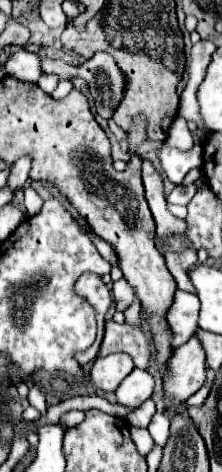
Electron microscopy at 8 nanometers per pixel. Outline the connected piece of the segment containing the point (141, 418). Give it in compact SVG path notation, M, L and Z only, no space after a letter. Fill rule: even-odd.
M143 402L139 408L135 408L135 410L127 416L127 422L129 422L131 426L137 426L137 428L147 428L147 424L151 422L151 416L155 413L155 402Z

